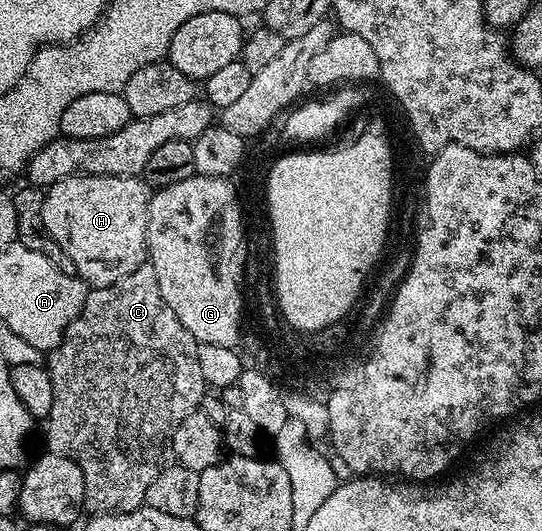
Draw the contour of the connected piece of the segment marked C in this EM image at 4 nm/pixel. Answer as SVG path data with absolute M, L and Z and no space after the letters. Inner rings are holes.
M150 264L138 266L129 277L117 280L108 286L96 286L88 293L85 304L76 318L68 324L63 332L63 342L57 349L46 355L45 365L49 372L49 380L53 380L53 408L49 408L49 416L42 423L43 438L47 441L46 449L57 456L65 456L81 468L81 476L85 476L86 505L95 512L108 514L128 514L139 509L147 501L149 484L157 480L162 472L165 459L169 454L171 434L186 416L198 411L205 387L201 376L201 364L197 364L197 348L193 335L175 318L174 312L167 309L165 300L161 300L161 288L157 288L157 276Z

